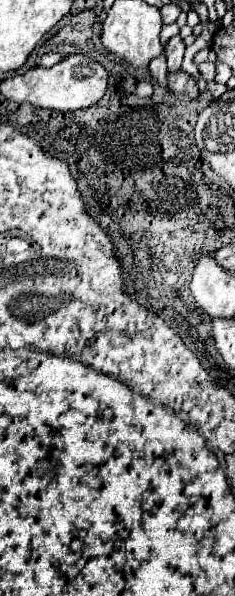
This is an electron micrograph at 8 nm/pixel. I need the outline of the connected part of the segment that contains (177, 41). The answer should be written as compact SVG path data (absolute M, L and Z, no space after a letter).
M180 35L172 37L166 45L166 59L168 59L168 71L178 71L182 65L182 57L184 57L186 45L182 41Z

